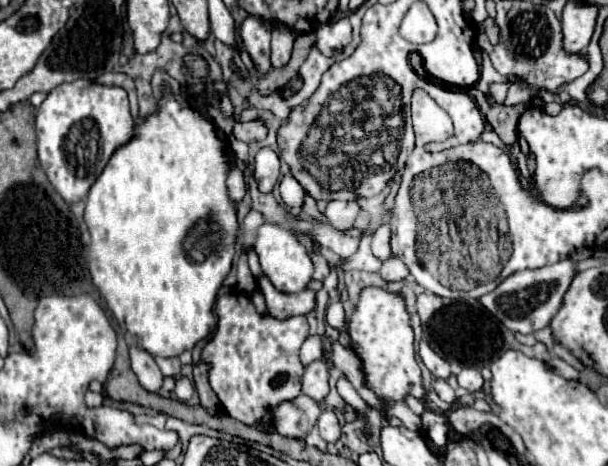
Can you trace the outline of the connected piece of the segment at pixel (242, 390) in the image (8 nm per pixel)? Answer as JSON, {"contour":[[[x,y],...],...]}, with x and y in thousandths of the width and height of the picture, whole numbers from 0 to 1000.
{"contour":[[[395,627],[362,635],[355,674],[355,712],[332,755],[332,773],[349,785],[345,828],[378,897],[434,918],[428,901],[444,884],[444,871],[484,858],[493,845],[500,785],[490,773],[490,751],[507,721],[507,691],[500,678],[474,687],[454,687],[447,678],[431,682],[414,644]]]}

